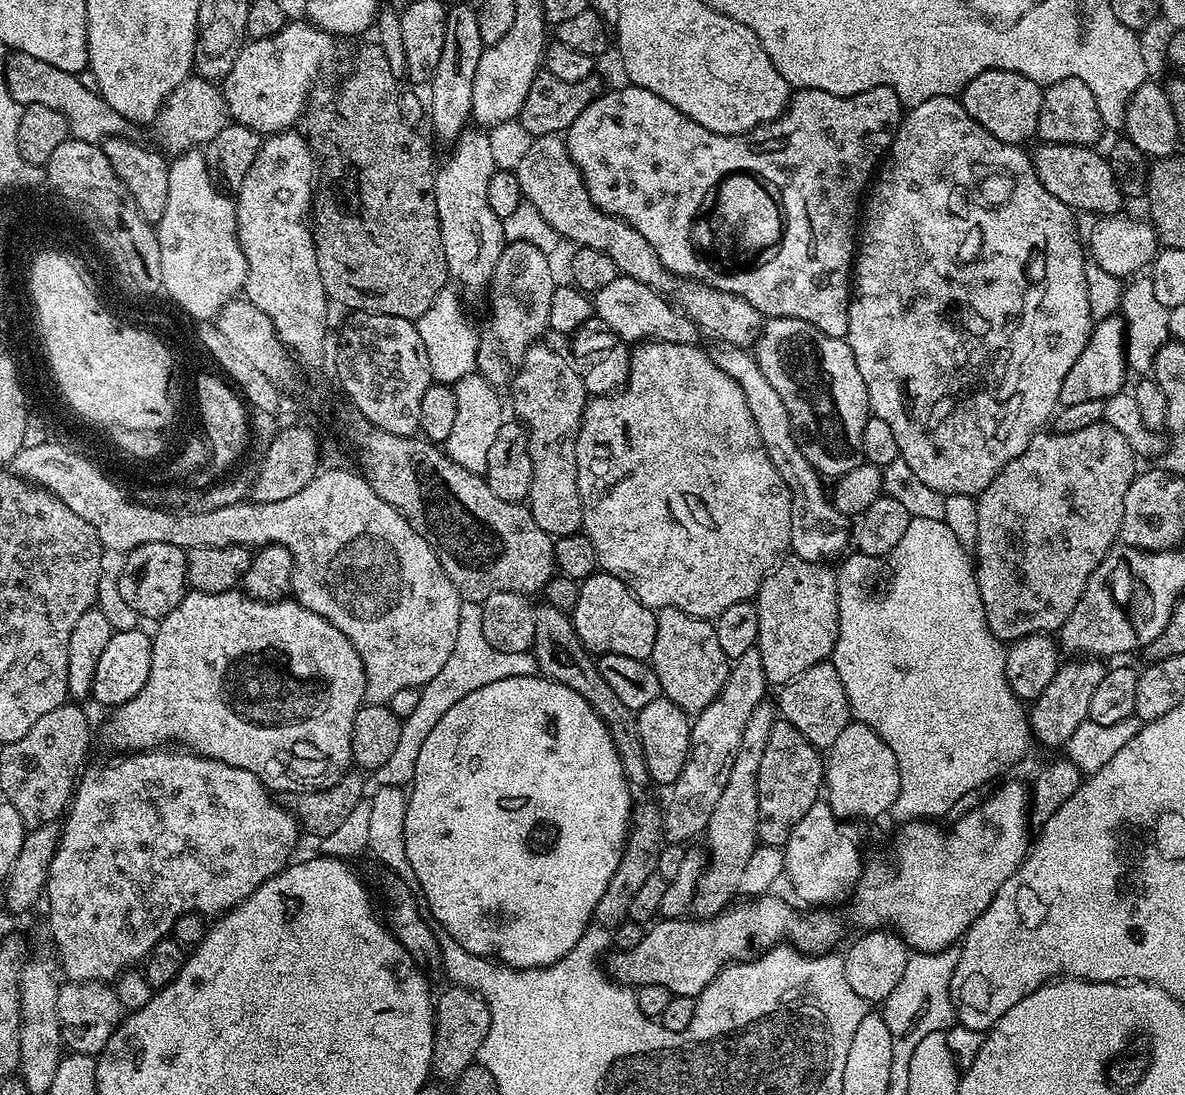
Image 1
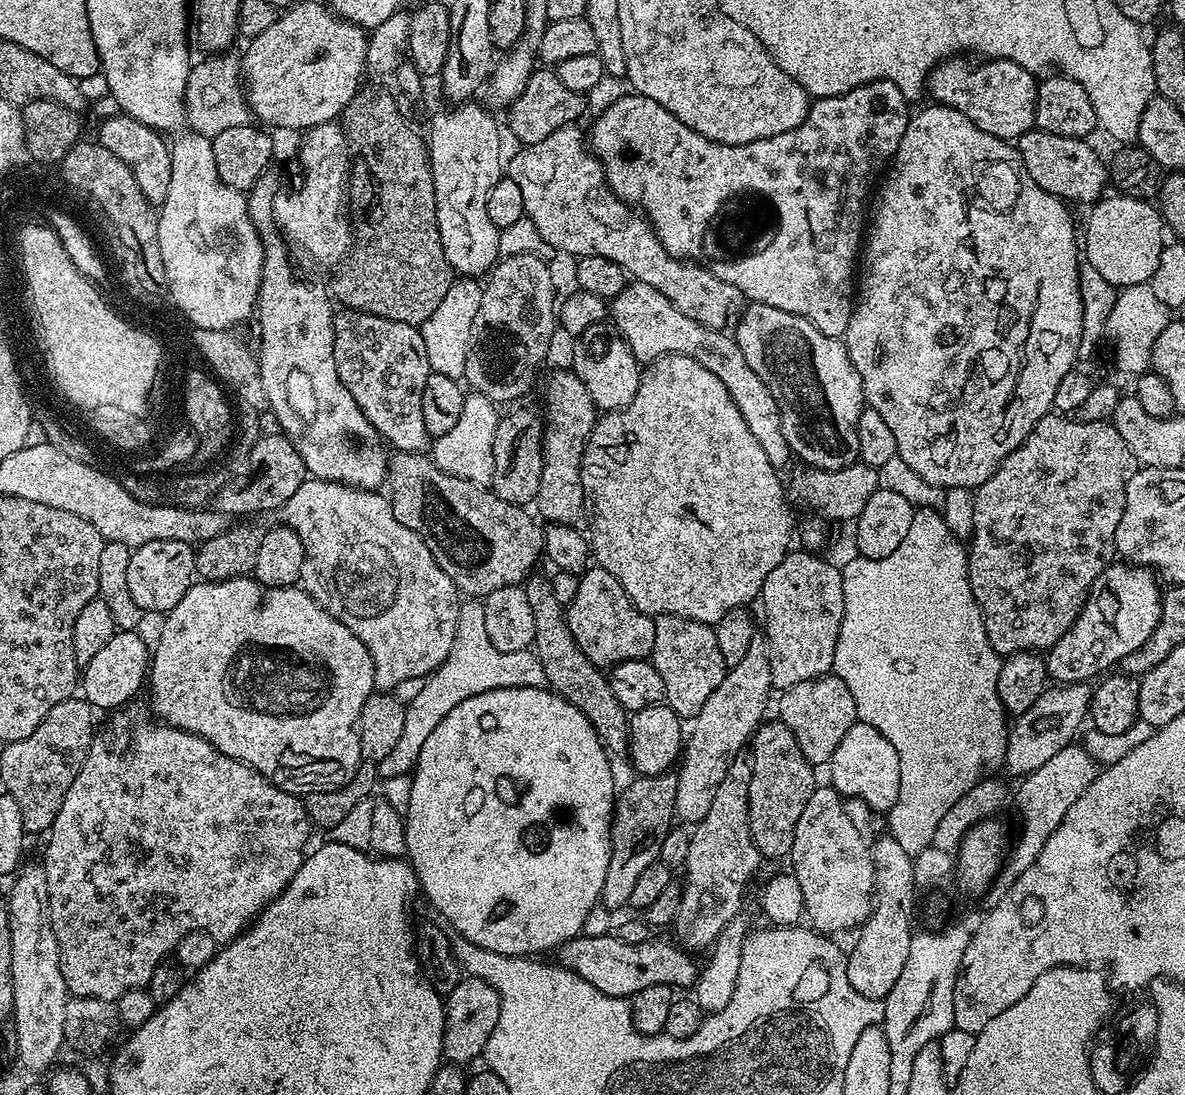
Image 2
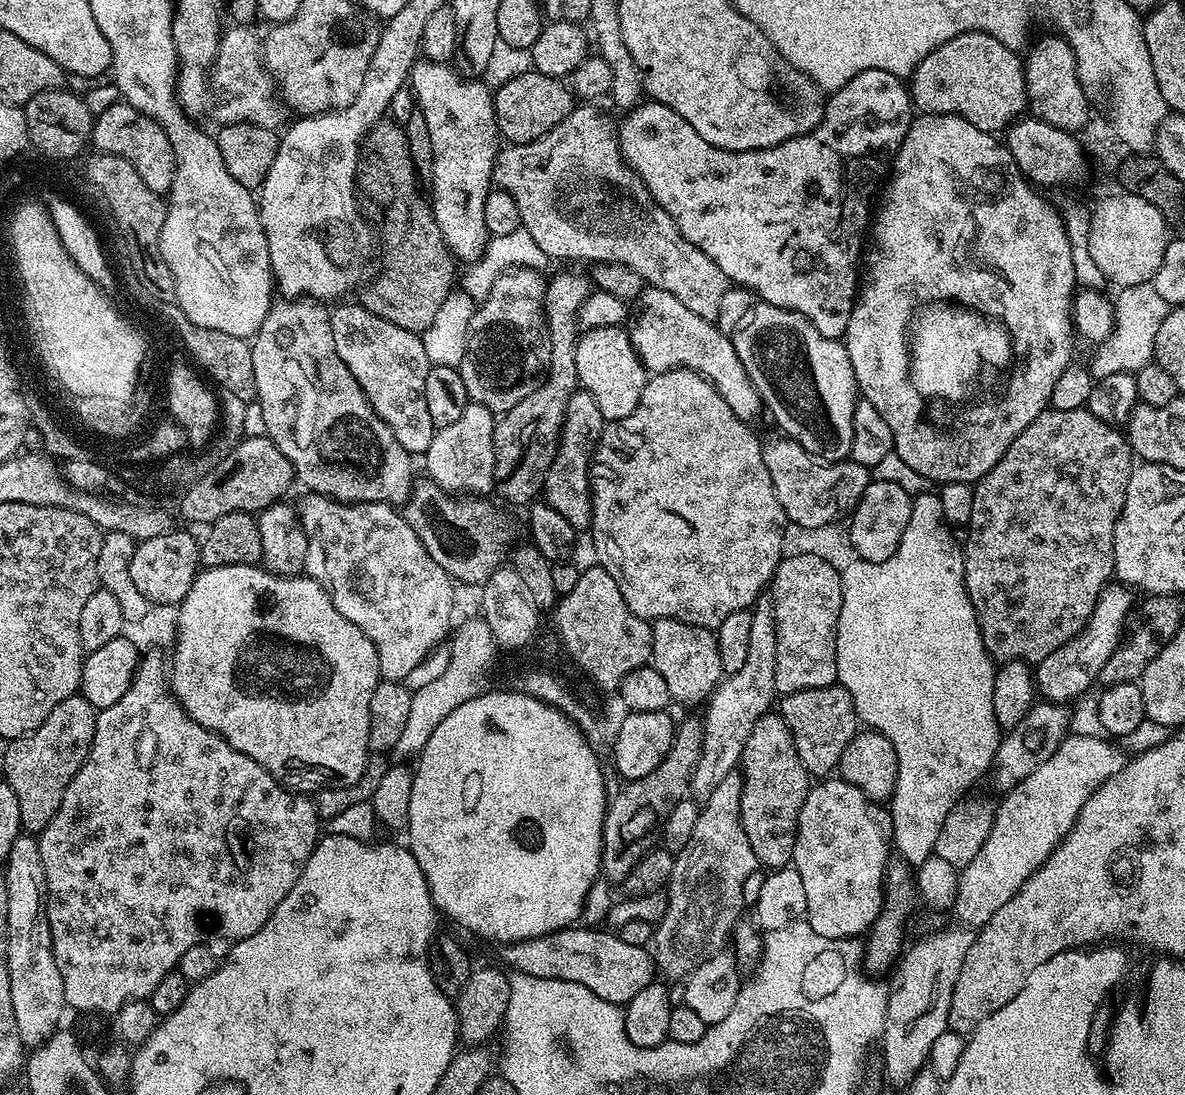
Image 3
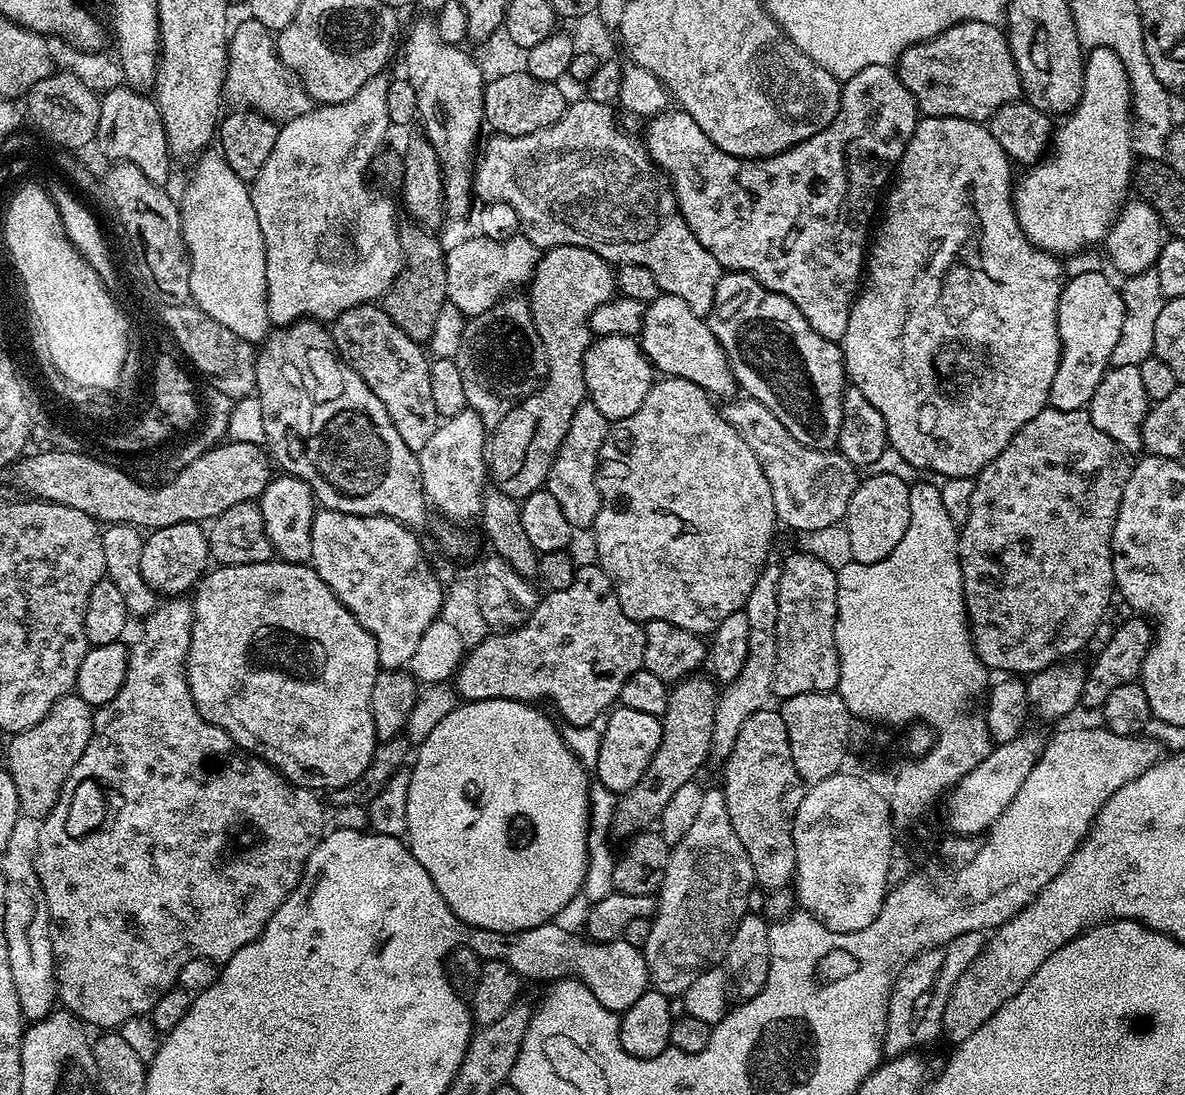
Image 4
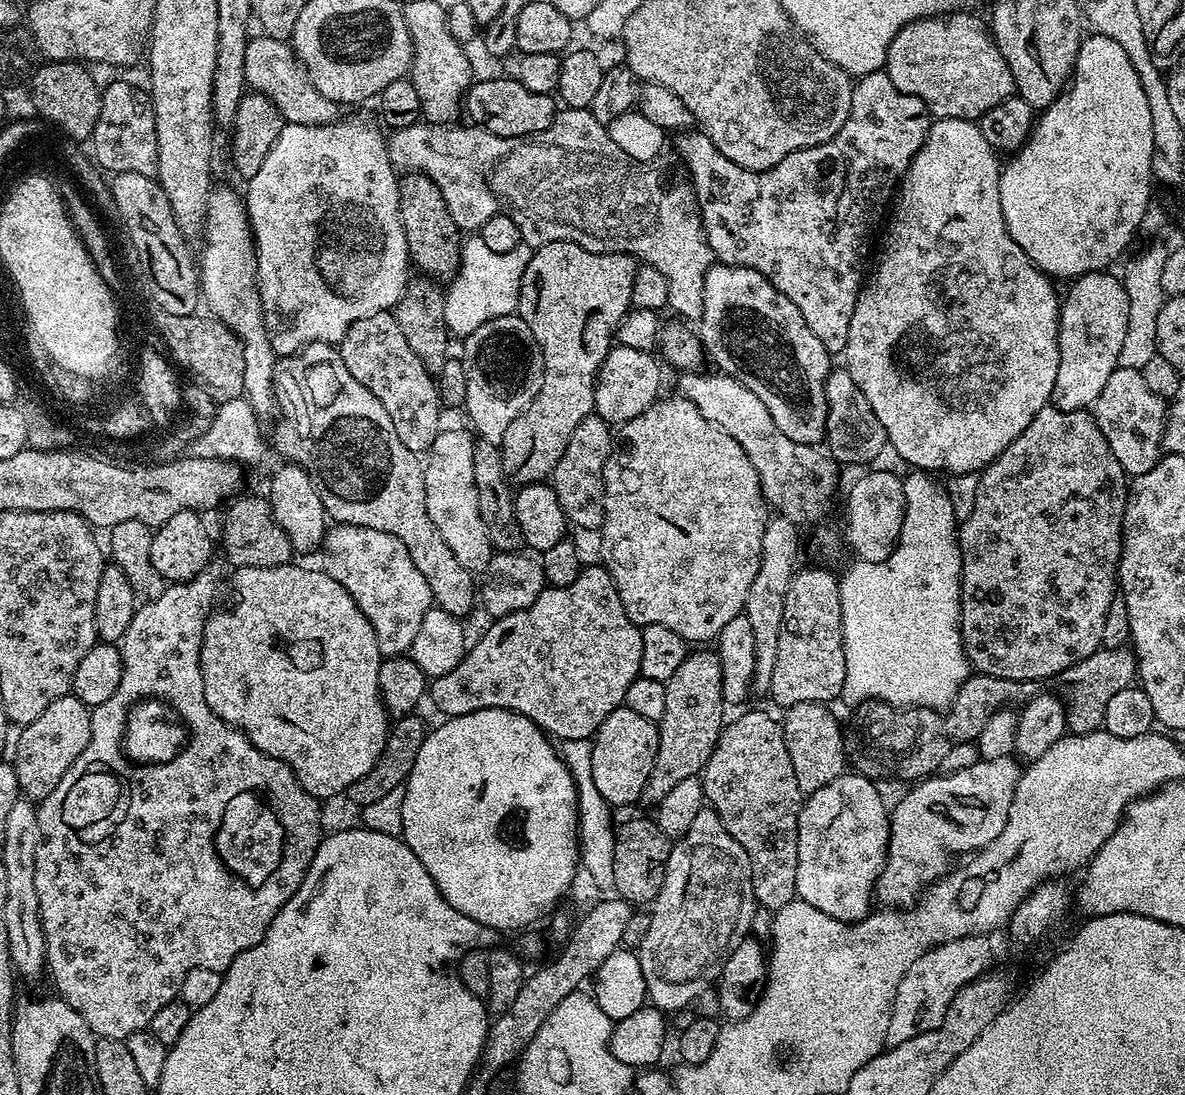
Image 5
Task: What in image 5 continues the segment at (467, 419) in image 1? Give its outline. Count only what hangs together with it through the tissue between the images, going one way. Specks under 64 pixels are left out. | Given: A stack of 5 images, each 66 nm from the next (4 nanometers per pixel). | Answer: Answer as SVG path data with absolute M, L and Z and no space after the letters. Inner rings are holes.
M445 427L434 438L432 447L426 453L426 512L430 514L430 522L434 522L438 534L442 534L446 546L454 550L454 558L458 558L458 562L462 562L469 572L480 574L487 568L494 549L486 526L479 517L478 490L475 489L474 480L476 440L473 433L465 428Z

